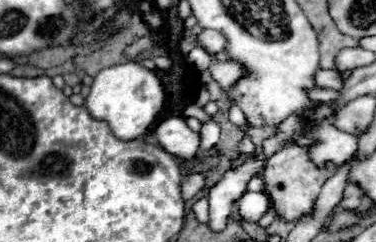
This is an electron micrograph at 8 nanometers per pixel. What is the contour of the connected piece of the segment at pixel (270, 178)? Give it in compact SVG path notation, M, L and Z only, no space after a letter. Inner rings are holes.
M287 144L285 148L281 148L277 154L273 154L267 160L265 166L265 186L267 186L267 194L273 198L273 208L275 212L285 218L285 220L297 220L299 216L307 214L313 208L315 198L319 196L319 190L323 186L323 182L327 178L331 178L337 172L335 166L325 166L323 170L315 168L313 162L307 156L307 148L299 146L299 144Z

